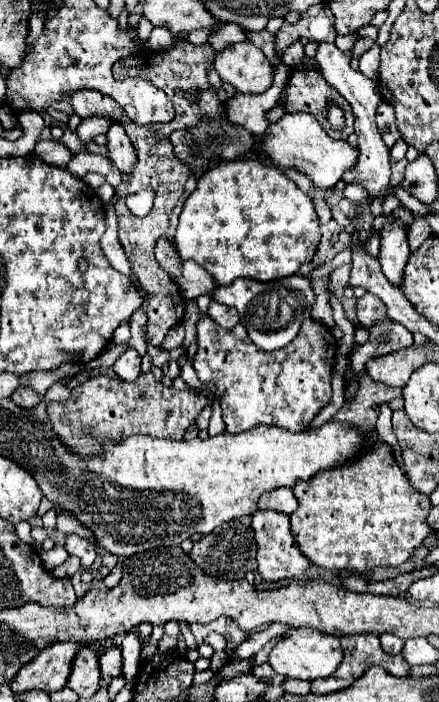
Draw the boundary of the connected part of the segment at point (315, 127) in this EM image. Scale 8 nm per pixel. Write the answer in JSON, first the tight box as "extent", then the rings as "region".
{"extent":[252,114,356,190],"region":[[[284,114],[276,124],[270,124],[264,136],[254,138],[252,156],[262,158],[282,170],[294,170],[302,176],[306,176],[314,188],[328,190],[336,186],[336,182],[342,178],[342,174],[356,164],[356,148],[352,148],[348,142],[330,138],[318,120],[312,114]]]}

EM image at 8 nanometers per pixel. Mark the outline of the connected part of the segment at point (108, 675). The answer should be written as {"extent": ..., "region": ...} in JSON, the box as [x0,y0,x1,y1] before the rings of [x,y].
{"extent":[100,646,122,684],"region":[[[110,646],[104,652],[100,652],[100,672],[102,682],[106,684],[122,674],[122,650],[118,646]]]}

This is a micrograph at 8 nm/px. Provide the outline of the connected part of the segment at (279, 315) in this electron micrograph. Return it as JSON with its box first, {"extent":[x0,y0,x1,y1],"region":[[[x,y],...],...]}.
{"extent":[212,274,316,350],"region":[[[292,274],[286,278],[258,282],[252,278],[238,278],[230,286],[218,286],[212,298],[220,304],[234,306],[240,314],[240,322],[248,330],[248,336],[260,350],[278,350],[290,344],[304,320],[312,318],[312,306],[316,302],[316,294],[312,288],[312,280],[302,274]]]}

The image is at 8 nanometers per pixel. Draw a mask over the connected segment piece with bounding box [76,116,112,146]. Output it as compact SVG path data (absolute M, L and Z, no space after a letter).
M94 116L94 118L88 118L88 120L82 120L80 126L78 126L78 130L76 130L82 146L94 142L94 138L96 138L98 134L106 134L108 128L110 128L110 124L112 124L110 120L96 118L96 116Z

